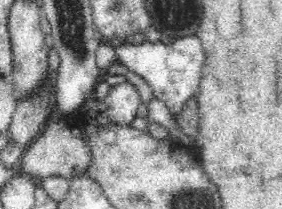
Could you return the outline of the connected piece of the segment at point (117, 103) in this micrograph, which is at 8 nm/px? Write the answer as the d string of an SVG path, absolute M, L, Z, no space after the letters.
M127 80L111 85L104 101L111 120L117 125L129 125L141 104L139 90Z

